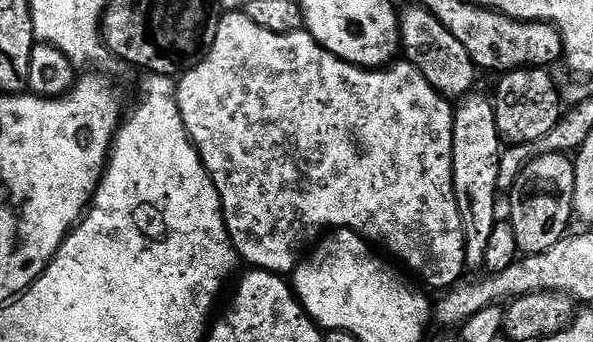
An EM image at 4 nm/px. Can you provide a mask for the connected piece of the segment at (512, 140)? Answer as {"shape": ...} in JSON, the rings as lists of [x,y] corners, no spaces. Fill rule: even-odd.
{"shape":[[[517,68],[514,72],[505,73],[498,84],[498,89],[492,92],[494,113],[496,114],[496,126],[500,130],[500,138],[503,145],[513,146],[516,144],[537,145],[548,133],[554,129],[564,115],[564,96],[554,85],[551,73],[545,68]]]}

